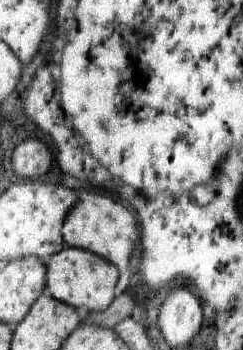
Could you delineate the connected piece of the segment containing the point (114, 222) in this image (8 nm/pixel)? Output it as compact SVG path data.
M81 192L77 202L70 208L64 218L61 234L65 245L88 250L106 258L118 268L121 276L129 268L129 258L133 254L135 238L139 236L137 226L135 226L135 218L131 216L131 212L123 204L111 200L109 196L89 194L89 192Z

